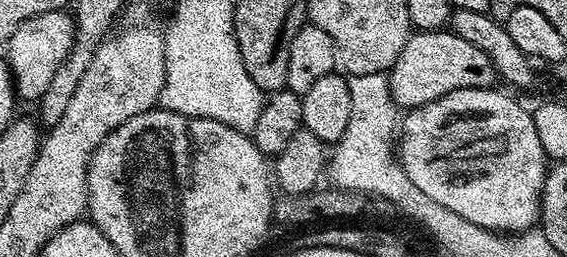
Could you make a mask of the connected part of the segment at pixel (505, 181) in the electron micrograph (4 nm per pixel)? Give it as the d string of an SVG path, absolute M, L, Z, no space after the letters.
M495 86L475 87L474 89L458 89L454 93L446 93L446 97L438 97L438 101L430 101L421 107L411 108L408 115L403 116L402 126L398 131L398 162L403 167L404 172L430 197L430 201L438 201L438 205L446 205L446 209L458 213L458 217L466 217L466 221L474 221L474 225L482 225L491 231L501 233L519 233L529 230L539 220L540 217L540 198L544 192L544 178L548 175L550 160L542 149L542 141L538 141L538 132L534 130L531 110L523 107L516 99L511 99L507 95L509 92L496 91Z

